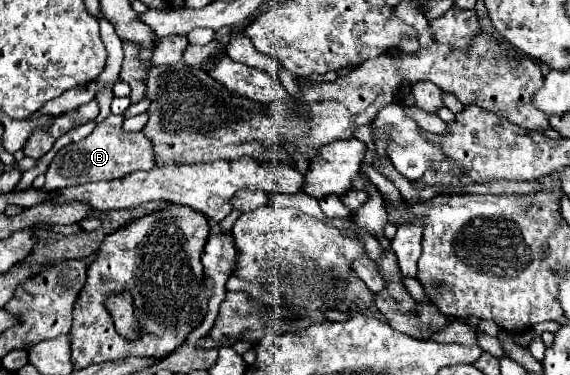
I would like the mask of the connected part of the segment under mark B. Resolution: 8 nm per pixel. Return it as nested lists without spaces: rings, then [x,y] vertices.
[[[111,114],[103,122],[99,122],[97,128],[85,140],[63,146],[55,154],[55,158],[51,160],[51,164],[45,172],[43,190],[51,192],[57,188],[75,186],[75,184],[79,184],[79,178],[81,178],[81,184],[85,184],[85,182],[117,180],[135,170],[151,170],[155,166],[155,162],[153,162],[153,150],[149,146],[149,140],[141,132],[123,132],[121,122],[123,122],[123,116]]]

